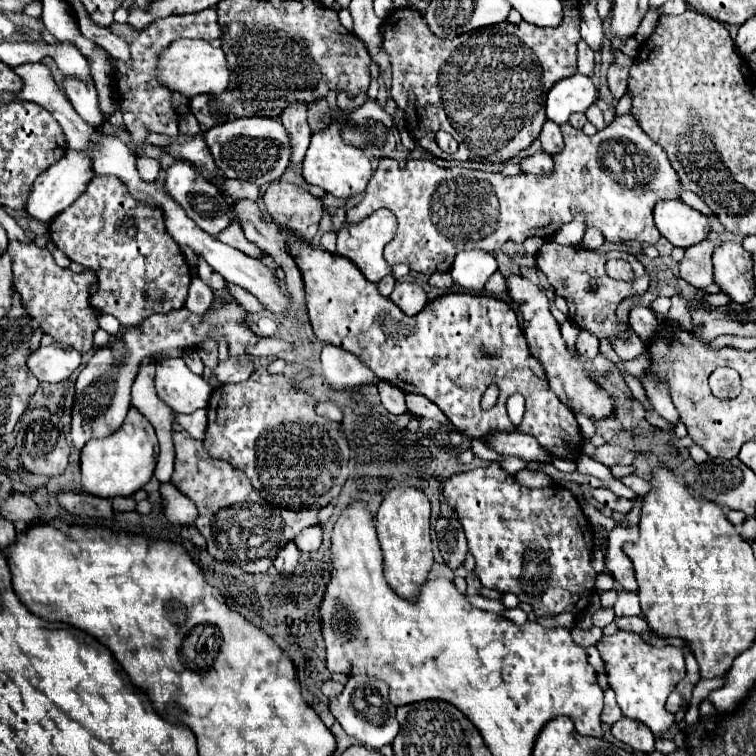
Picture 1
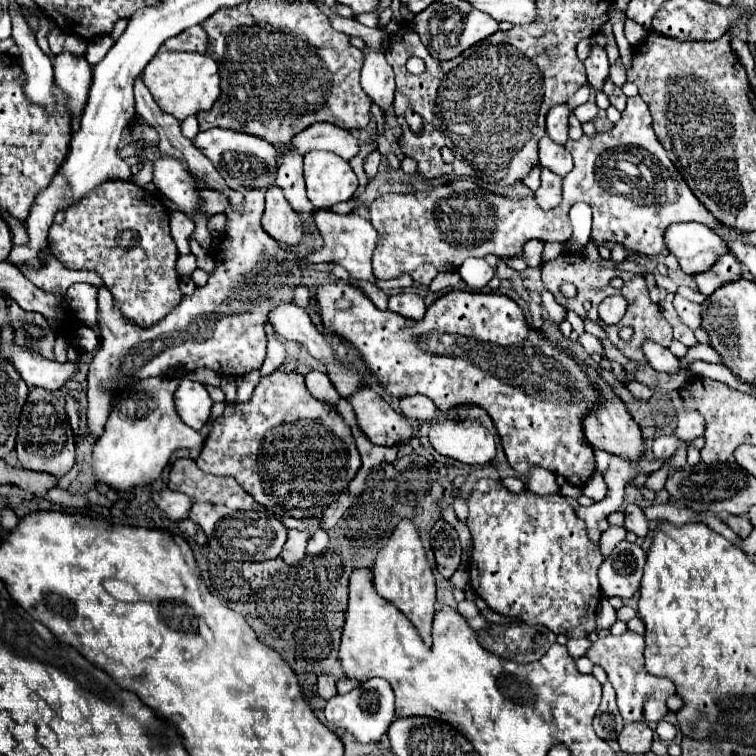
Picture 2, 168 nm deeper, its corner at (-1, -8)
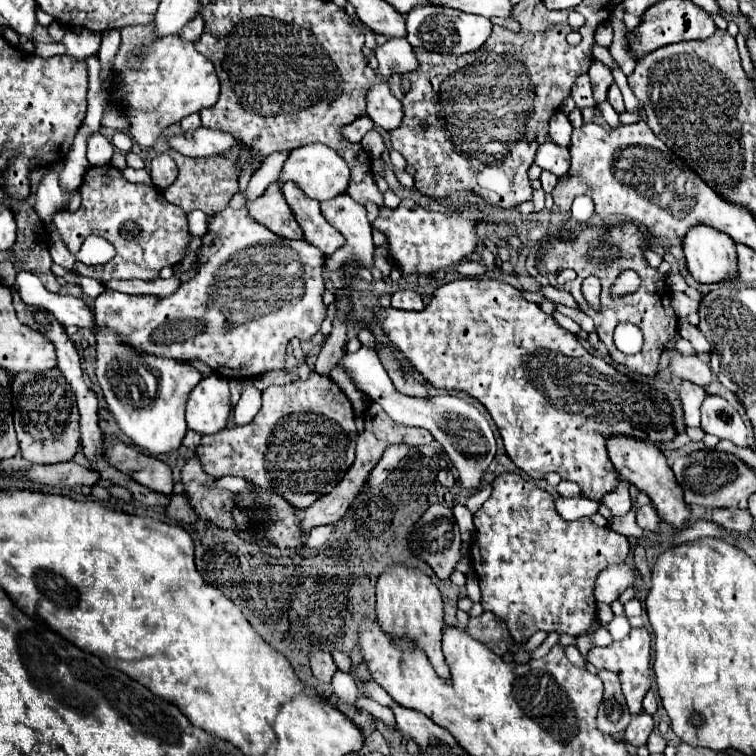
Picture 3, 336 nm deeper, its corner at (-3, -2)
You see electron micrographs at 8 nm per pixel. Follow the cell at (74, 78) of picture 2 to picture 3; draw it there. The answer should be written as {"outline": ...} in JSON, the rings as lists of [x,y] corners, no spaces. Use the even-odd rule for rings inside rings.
{"outline":[[[69,29],[63,37],[63,43],[67,47],[67,55],[73,59],[87,59],[89,55],[95,55],[101,45],[101,35],[87,29]]]}

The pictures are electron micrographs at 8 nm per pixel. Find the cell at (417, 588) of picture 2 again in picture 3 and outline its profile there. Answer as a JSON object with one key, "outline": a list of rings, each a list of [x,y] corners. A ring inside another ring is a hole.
{"outline":[[[389,567],[377,581],[377,621],[395,641],[407,637],[411,643],[421,647],[427,653],[435,673],[443,677],[443,681],[451,683],[449,667],[441,651],[441,633],[445,627],[441,593],[427,575],[419,573],[417,569]]]}

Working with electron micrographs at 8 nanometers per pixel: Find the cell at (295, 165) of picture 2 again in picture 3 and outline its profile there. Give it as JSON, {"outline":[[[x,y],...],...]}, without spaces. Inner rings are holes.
{"outline":[[[295,183],[283,185],[283,197],[291,207],[299,227],[303,229],[305,241],[319,247],[325,257],[333,255],[335,249],[339,249],[345,243],[343,235],[321,215],[319,201],[307,197]]]}

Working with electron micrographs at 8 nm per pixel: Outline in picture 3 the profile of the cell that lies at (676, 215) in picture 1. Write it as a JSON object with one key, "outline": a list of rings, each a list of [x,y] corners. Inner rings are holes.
{"outline":[[[697,225],[683,239],[687,269],[699,283],[729,281],[737,275],[735,241],[713,227]]]}

